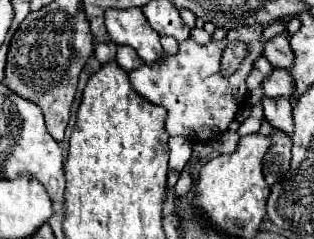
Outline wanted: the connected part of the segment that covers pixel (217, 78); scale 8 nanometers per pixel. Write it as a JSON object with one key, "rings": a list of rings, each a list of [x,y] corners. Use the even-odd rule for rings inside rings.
{"rings":[[[252,25],[252,27],[236,27],[230,29],[228,35],[222,41],[210,41],[208,45],[198,45],[192,37],[180,43],[180,51],[176,55],[166,55],[160,65],[142,65],[140,69],[128,71],[132,89],[142,95],[146,101],[154,105],[162,105],[168,115],[166,115],[166,131],[168,135],[184,135],[188,139],[200,139],[208,141],[214,139],[216,135],[228,131],[228,125],[234,121],[236,111],[248,97],[248,87],[246,87],[246,75],[252,69],[252,63],[256,57],[262,55],[264,43],[260,41],[262,25]],[[232,41],[242,41],[246,43],[246,57],[240,63],[240,67],[224,77],[220,73],[220,51],[226,49]]]}

